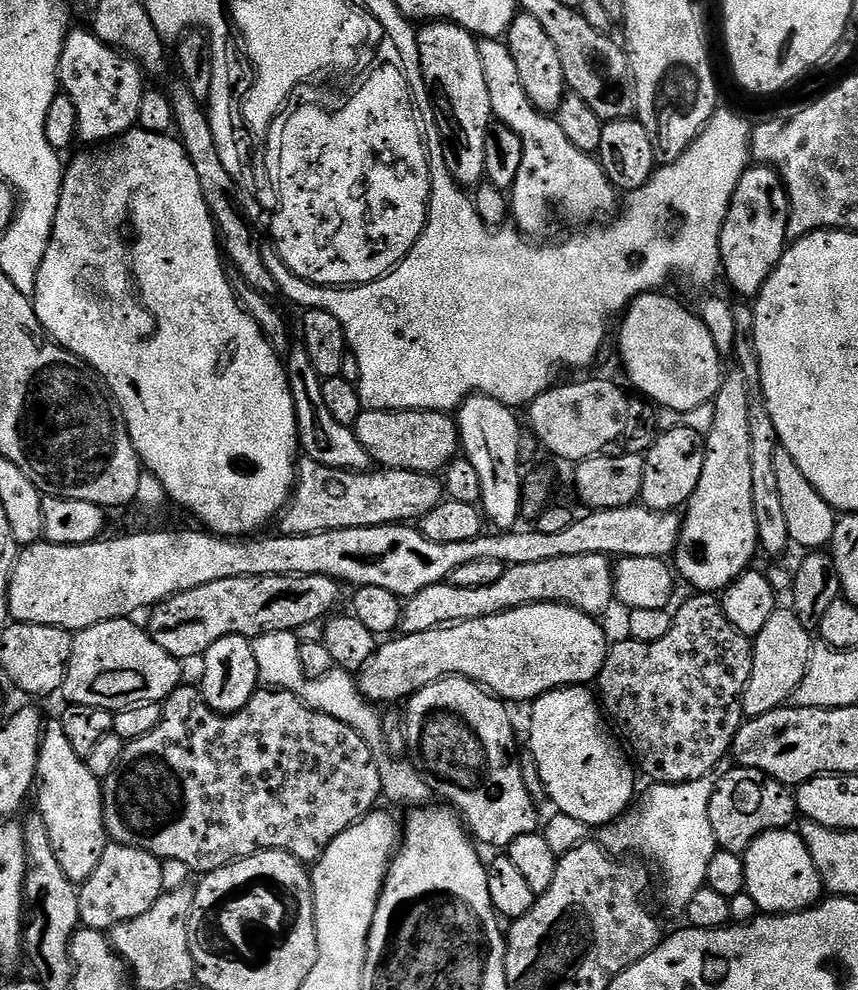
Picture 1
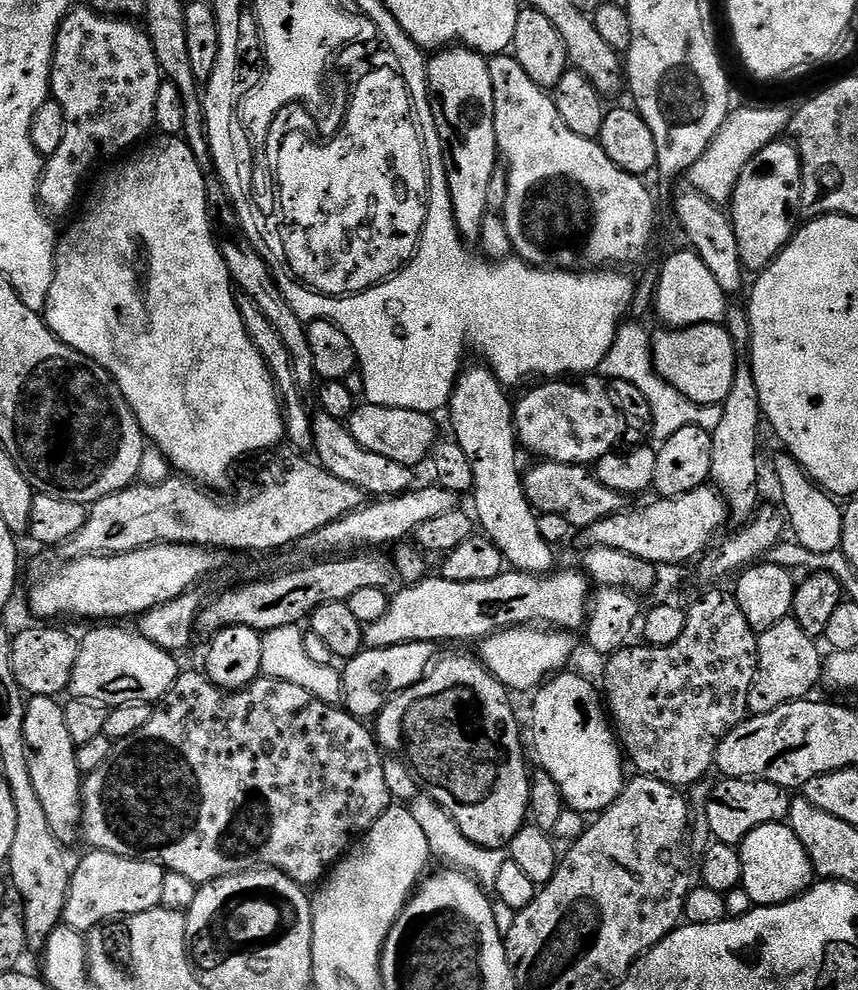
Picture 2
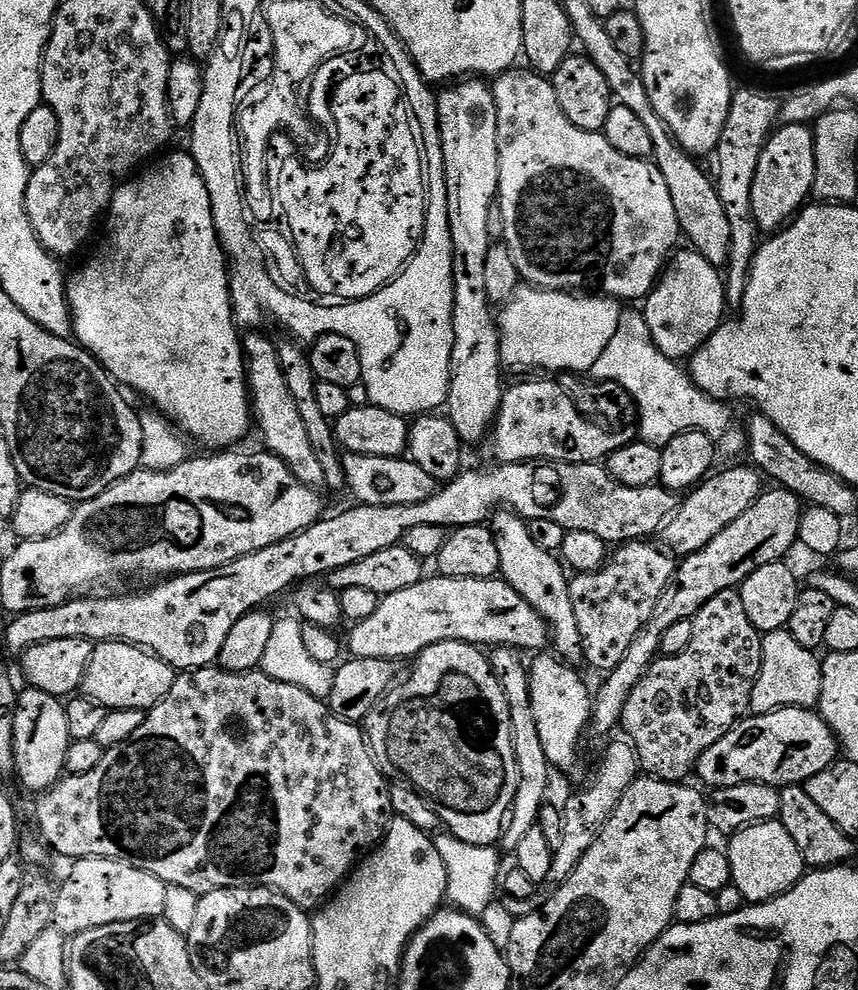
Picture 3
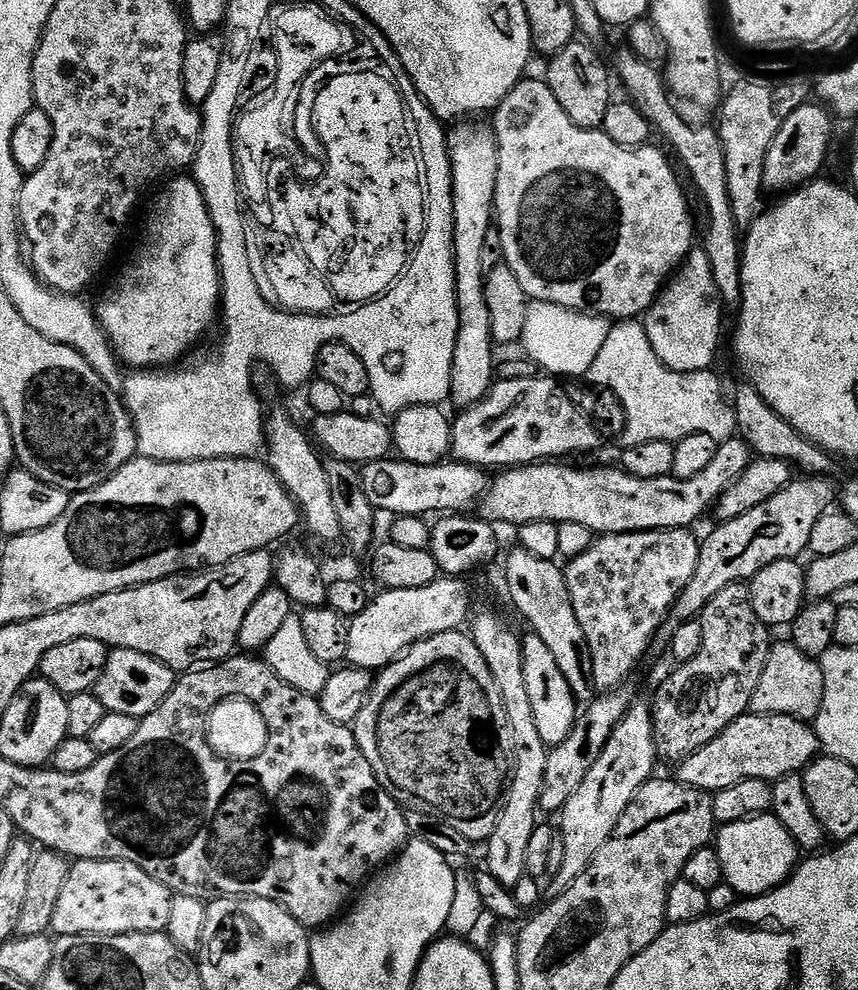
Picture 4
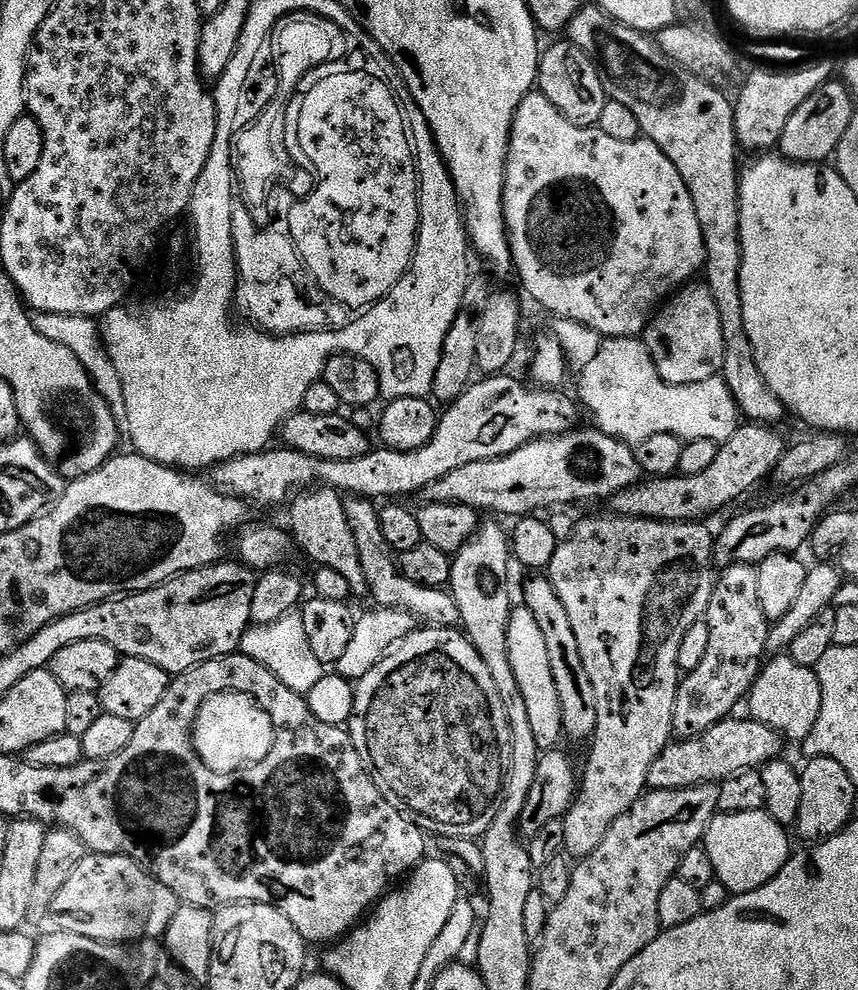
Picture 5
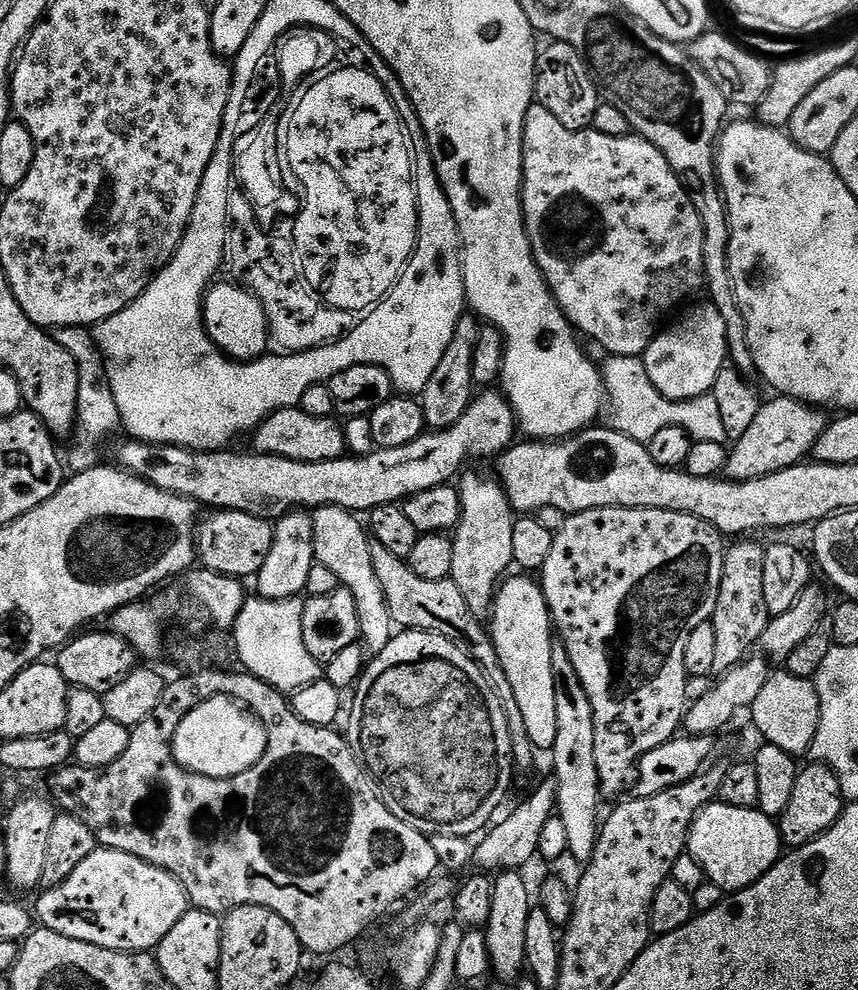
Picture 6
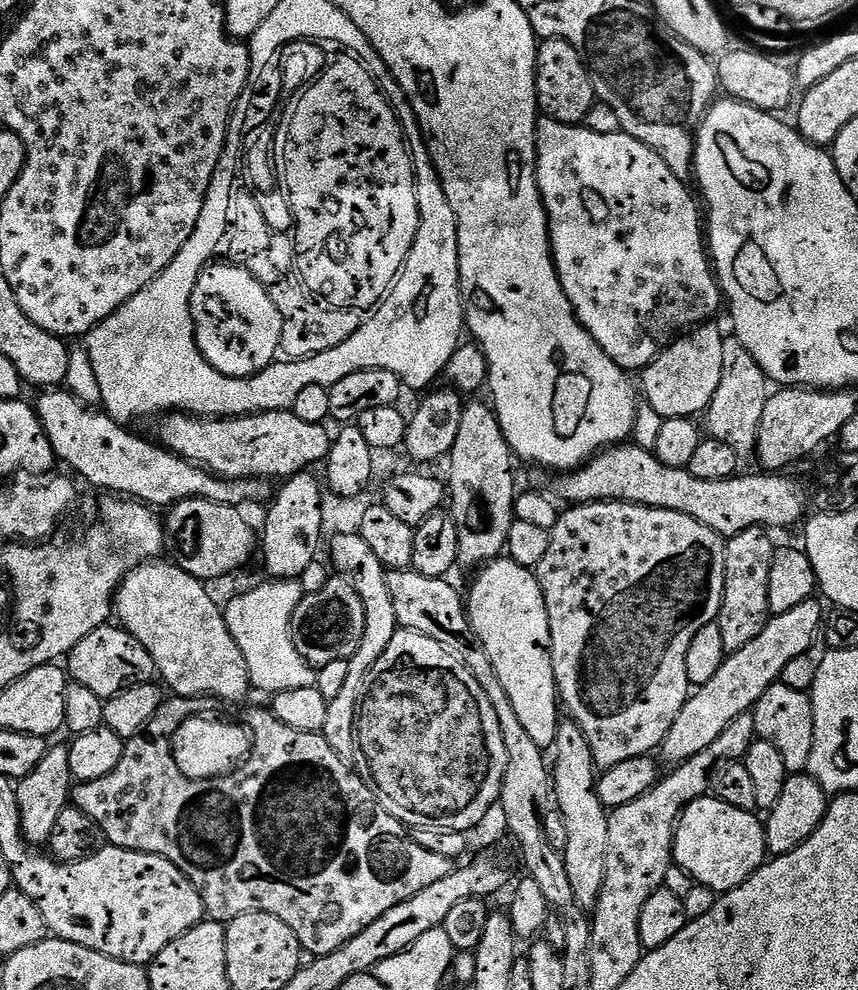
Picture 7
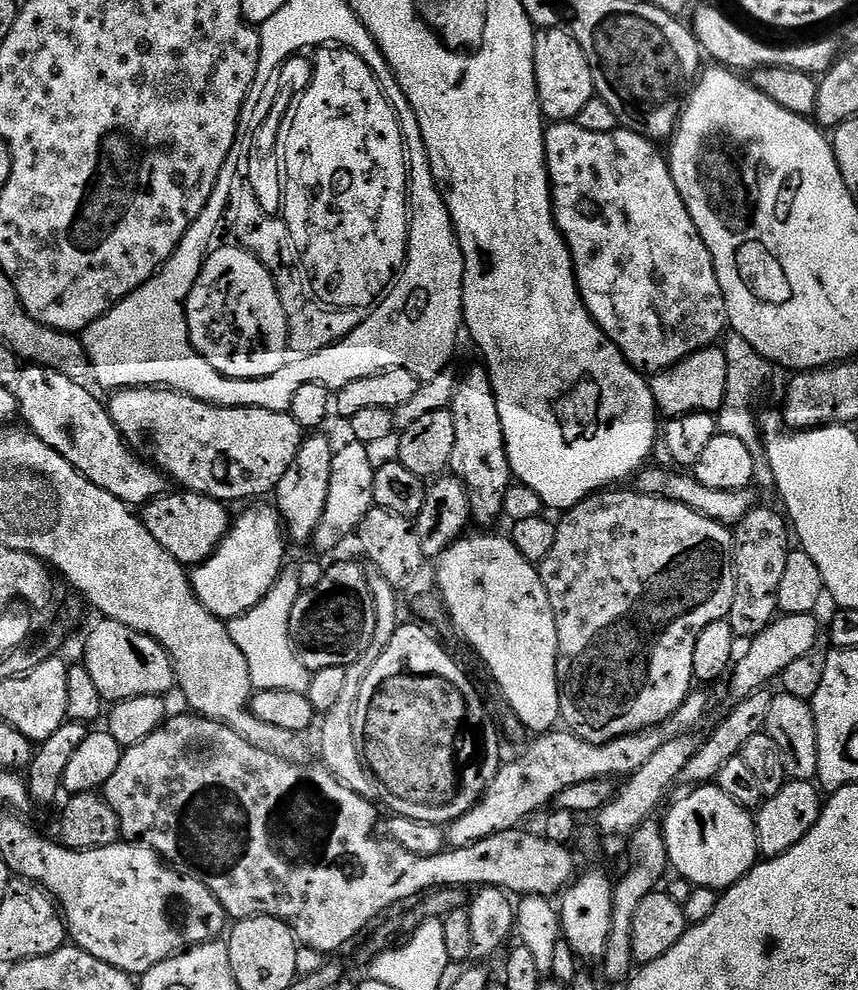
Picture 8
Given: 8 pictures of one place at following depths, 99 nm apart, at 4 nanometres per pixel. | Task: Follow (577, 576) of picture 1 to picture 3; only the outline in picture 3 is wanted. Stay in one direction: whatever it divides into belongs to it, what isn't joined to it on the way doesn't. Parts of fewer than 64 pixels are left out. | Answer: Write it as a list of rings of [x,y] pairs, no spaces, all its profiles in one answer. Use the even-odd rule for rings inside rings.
[[[439,574],[431,576],[406,590],[398,590],[398,594],[383,597],[370,618],[352,624],[348,640],[346,636],[347,651],[349,648],[355,658],[403,662],[411,661],[424,649],[447,640],[461,640],[477,646],[503,646],[531,654],[549,647],[548,623],[504,579],[459,580]]]

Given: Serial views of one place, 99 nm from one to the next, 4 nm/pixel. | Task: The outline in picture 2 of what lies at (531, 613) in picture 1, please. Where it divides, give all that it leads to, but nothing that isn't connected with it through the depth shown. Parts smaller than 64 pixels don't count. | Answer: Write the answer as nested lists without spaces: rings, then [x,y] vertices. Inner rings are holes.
[[[521,626],[518,628],[506,628],[487,636],[485,640],[479,641],[478,659],[491,676],[498,682],[502,682],[504,687],[516,692],[528,692],[539,689],[540,685],[549,678],[565,671],[572,660],[572,655],[576,652],[576,640],[571,631],[568,630],[549,630],[544,626]],[[406,642],[385,648],[365,648],[354,658],[347,660],[340,674],[344,711],[363,721],[379,716],[380,711],[391,704],[395,697],[428,675],[430,661],[437,655],[436,648],[435,643]]]

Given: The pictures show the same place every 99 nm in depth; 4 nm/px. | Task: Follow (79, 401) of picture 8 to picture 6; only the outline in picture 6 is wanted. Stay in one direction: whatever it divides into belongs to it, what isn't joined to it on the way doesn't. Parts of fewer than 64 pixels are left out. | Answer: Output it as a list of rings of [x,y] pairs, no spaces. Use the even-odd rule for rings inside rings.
[[[496,390],[481,391],[484,393],[481,396],[479,393],[473,399],[466,414],[462,414],[462,418],[454,422],[454,426],[425,431],[424,435],[406,446],[376,448],[368,455],[357,455],[355,458],[341,458],[330,462],[298,462],[281,456],[261,456],[255,450],[198,452],[195,448],[179,448],[173,444],[146,444],[143,440],[129,439],[128,444],[117,450],[115,463],[139,480],[158,486],[158,490],[166,490],[200,506],[205,504],[208,510],[254,514],[254,518],[273,522],[281,516],[287,516],[289,512],[315,510],[326,506],[345,508],[353,514],[367,514],[383,504],[400,504],[422,490],[434,490],[434,486],[449,483],[453,479],[451,476],[455,477],[471,456],[499,457],[513,443],[512,435],[517,435],[518,425],[516,415],[508,405],[508,399],[499,391],[492,391]]]

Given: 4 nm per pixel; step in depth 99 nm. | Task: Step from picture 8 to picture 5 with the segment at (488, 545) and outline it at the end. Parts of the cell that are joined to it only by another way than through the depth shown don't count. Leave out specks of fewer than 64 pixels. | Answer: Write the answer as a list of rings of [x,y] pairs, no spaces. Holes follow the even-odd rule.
[[[513,607],[506,650],[510,650],[510,666],[514,670],[518,690],[522,690],[522,699],[526,702],[526,714],[530,718],[530,730],[534,733],[534,742],[538,742],[542,750],[555,749],[559,745],[556,743],[564,736],[562,705],[558,702],[558,689],[554,686],[554,673],[550,670],[550,658],[542,630],[539,629],[538,622],[528,608]]]

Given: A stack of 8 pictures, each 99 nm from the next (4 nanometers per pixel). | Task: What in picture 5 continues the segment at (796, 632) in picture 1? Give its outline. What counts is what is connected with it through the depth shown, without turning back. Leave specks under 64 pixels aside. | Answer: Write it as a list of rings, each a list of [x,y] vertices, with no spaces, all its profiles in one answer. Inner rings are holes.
[[[776,654],[760,669],[754,686],[746,697],[747,715],[762,726],[774,730],[785,741],[802,742],[814,730],[818,714],[822,714],[822,686],[814,668],[798,666],[787,654]]]

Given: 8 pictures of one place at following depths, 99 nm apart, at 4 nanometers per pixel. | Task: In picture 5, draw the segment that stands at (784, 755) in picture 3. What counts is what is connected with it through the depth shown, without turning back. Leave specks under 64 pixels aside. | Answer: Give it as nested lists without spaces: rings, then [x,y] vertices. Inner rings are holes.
[[[736,719],[718,722],[693,740],[669,743],[668,747],[660,751],[658,758],[654,758],[654,766],[650,766],[648,788],[678,790],[697,788],[700,784],[715,784],[730,778],[735,772],[744,771],[745,768],[759,770],[781,755],[782,737],[779,734],[754,719]]]

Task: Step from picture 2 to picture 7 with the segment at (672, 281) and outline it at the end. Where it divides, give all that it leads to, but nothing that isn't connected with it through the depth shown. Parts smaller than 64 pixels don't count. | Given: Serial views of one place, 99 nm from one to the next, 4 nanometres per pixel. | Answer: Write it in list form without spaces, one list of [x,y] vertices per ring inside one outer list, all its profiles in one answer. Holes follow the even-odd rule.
[[[715,323],[699,325],[672,341],[642,369],[642,396],[661,419],[693,417],[707,411],[722,378],[722,346],[724,332]]]

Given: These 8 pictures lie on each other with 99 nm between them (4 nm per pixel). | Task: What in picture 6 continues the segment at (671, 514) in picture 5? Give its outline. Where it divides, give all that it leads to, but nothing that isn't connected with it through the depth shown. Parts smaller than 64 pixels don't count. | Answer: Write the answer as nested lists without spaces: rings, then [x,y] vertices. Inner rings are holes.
[[[777,395],[775,399],[769,404],[761,403],[746,434],[731,445],[728,461],[723,470],[723,475],[727,479],[746,482],[793,468],[796,464],[809,459],[818,438],[822,438],[822,434],[828,429],[829,417],[824,417],[827,415],[819,407],[803,404],[793,396]]]

